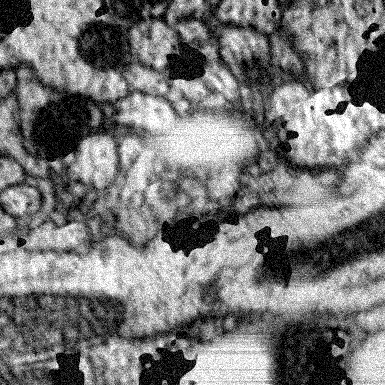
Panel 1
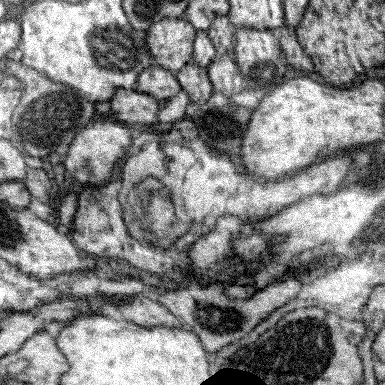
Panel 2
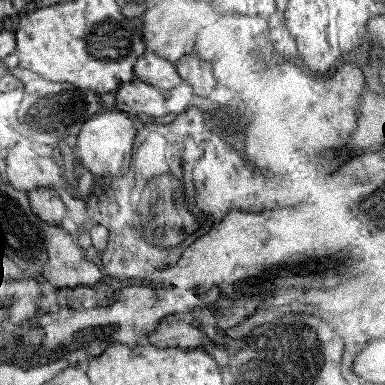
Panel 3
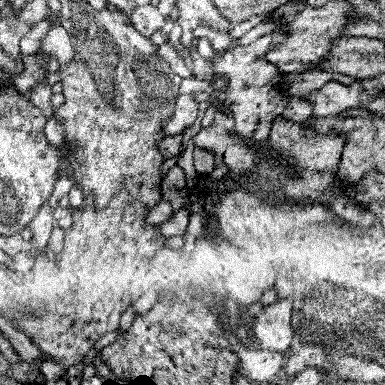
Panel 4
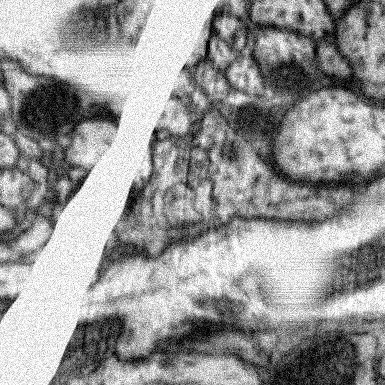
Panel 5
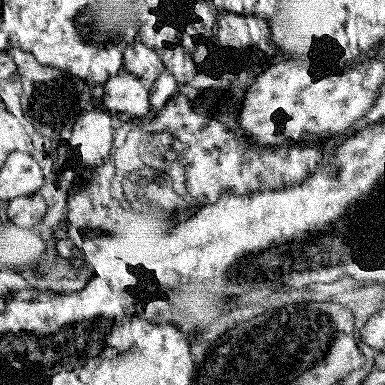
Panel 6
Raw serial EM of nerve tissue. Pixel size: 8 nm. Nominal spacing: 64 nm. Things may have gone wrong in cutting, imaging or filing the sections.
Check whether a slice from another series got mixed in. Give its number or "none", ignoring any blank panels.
4

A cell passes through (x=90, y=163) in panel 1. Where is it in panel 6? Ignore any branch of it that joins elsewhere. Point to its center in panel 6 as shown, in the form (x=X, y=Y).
(x=91, y=142)

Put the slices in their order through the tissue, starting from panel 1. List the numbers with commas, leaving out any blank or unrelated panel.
1, 5, 6, 3, 2

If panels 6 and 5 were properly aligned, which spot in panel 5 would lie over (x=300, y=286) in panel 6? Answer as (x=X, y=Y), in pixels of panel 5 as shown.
(x=331, y=310)

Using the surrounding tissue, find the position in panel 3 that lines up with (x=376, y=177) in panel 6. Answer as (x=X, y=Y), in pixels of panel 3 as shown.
(x=376, y=183)

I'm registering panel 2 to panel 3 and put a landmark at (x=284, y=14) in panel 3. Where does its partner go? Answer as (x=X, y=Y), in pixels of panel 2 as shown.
(x=295, y=31)

